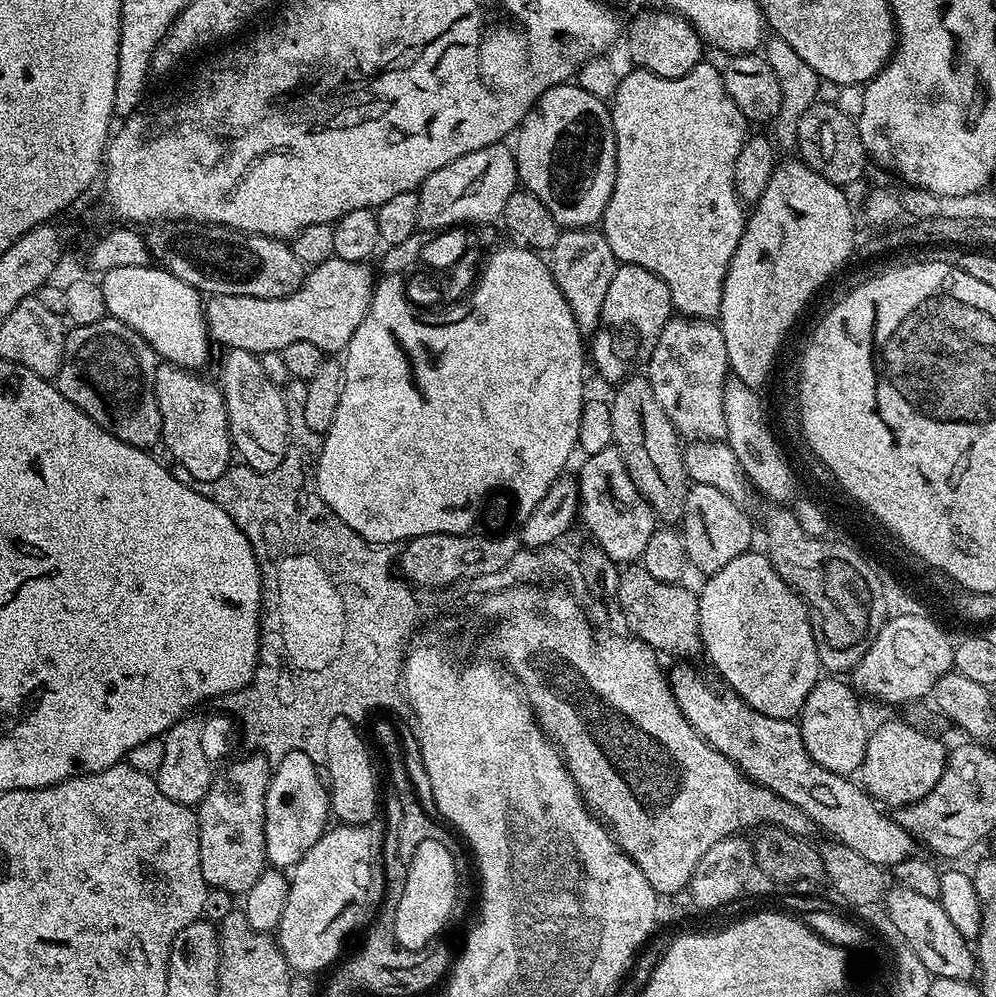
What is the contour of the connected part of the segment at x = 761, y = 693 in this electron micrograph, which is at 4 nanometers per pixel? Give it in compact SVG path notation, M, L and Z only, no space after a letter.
M749 550L743 552L738 558L734 558L734 562L726 562L726 566L722 566L722 570L711 573L707 577L708 580L704 584L704 589L698 592L698 622L700 623L700 636L703 644L703 655L708 655L710 663L716 667L716 672L721 676L723 683L732 691L738 693L744 701L754 710L758 710L758 714L766 714L770 718L782 718L783 720L792 720L799 717L802 706L806 702L806 698L810 694L810 690L822 678L822 665L818 658L818 650L814 642L814 630L812 623L808 617L808 607L805 606L799 596L793 592L789 584L780 577L774 570L774 566L769 562L767 555L763 551Z

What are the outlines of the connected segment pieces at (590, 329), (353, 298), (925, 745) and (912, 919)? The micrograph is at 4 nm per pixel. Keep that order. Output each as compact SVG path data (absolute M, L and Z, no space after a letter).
M596 226L563 229L558 242L550 249L547 262L558 290L562 290L562 298L566 298L570 306L570 314L574 314L578 330L582 334L595 333L602 302L606 302L606 290L610 290L610 278L614 278L618 267L614 250L610 250L610 242L606 242L603 231Z
M330 259L322 262L317 268L305 275L298 290L291 292L286 298L250 298L249 296L212 296L204 304L204 321L208 323L208 335L213 341L224 344L225 349L237 348L247 352L276 351L283 352L290 342L314 342L325 354L340 354L345 351L354 338L354 330L358 330L362 318L366 318L366 310L370 310L374 275L364 262Z
M888 720L874 728L869 735L858 776L864 791L873 800L895 810L926 798L926 794L938 786L938 778L942 778L948 753L949 749L944 748L938 737L931 736L920 728L911 728L900 720Z
M892 886L882 900L882 907L888 913L888 923L901 936L903 943L918 954L922 963L933 977L954 978L971 981L978 972L978 961L973 945L950 922L946 910L939 900L931 900L914 890Z

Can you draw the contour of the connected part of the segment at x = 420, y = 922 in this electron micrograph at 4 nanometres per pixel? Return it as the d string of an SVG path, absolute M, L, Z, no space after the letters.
M440 841L422 842L414 850L412 859L407 861L406 868L403 873L406 886L402 886L398 914L394 914L394 934L398 934L398 942L406 946L406 950L418 950L437 939L443 933L440 931L453 919L458 877L454 858Z

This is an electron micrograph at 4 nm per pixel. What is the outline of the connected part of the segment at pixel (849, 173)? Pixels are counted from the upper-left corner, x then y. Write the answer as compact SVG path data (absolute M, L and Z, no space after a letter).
M815 103L802 114L796 127L796 147L804 165L826 178L826 182L849 186L864 172L866 153L855 119L852 120L835 104Z

